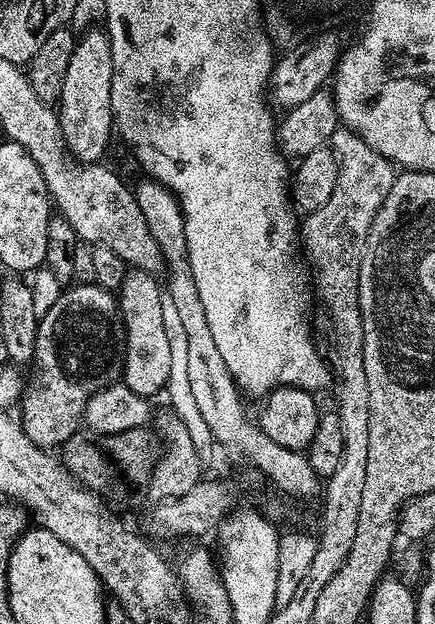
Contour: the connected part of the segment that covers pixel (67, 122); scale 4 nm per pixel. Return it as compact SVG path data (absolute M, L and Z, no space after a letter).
M90 27L75 40L72 60L64 74L64 91L60 91L56 112L66 150L76 161L92 165L103 160L115 132L112 115L112 47L105 28Z

